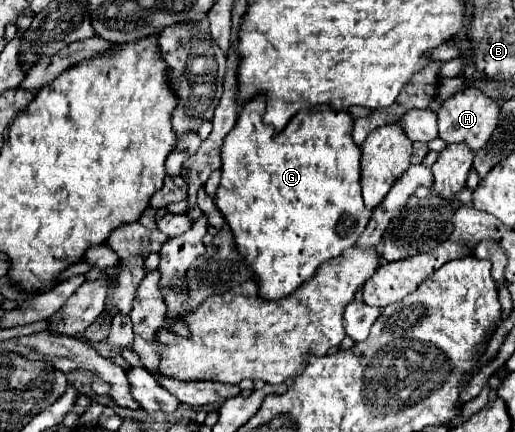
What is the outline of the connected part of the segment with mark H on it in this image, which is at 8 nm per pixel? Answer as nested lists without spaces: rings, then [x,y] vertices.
[[[467,83],[463,91],[457,91],[453,97],[441,101],[441,107],[437,109],[439,137],[445,143],[467,143],[475,151],[489,141],[491,133],[497,127],[497,121],[499,121],[499,105],[491,97],[475,89],[471,83]]]

